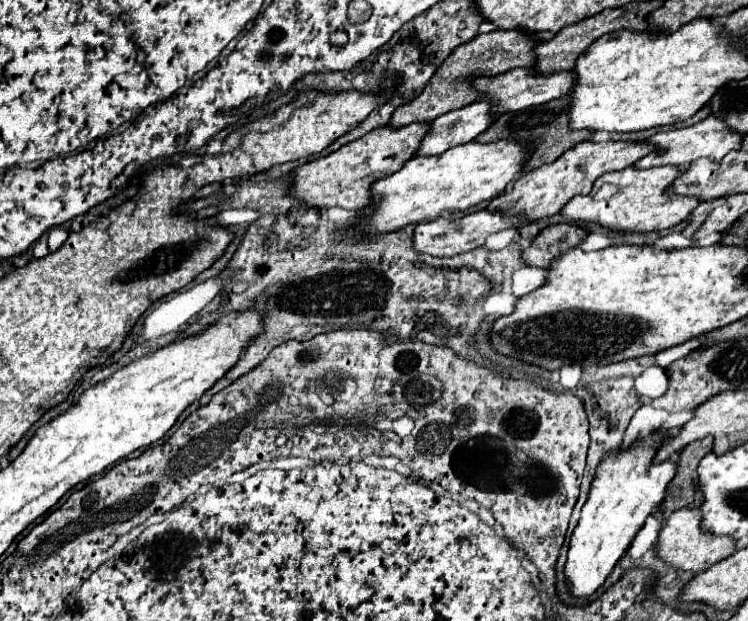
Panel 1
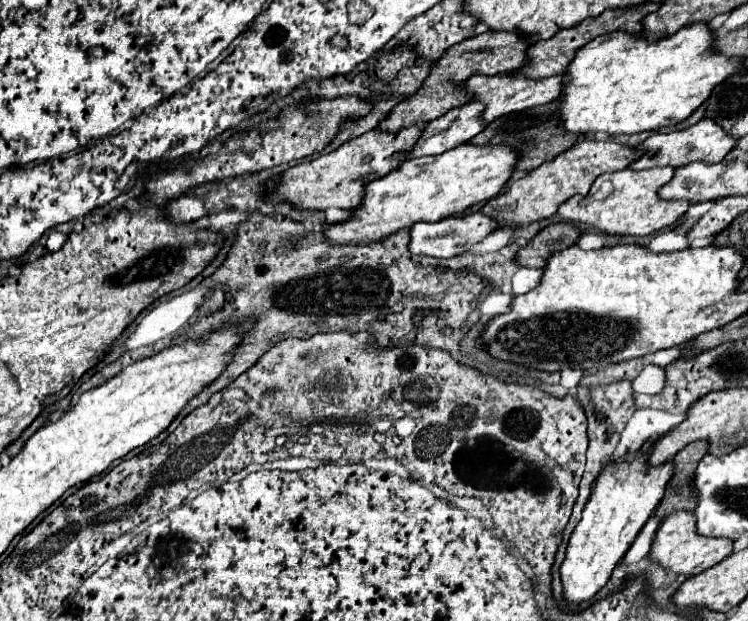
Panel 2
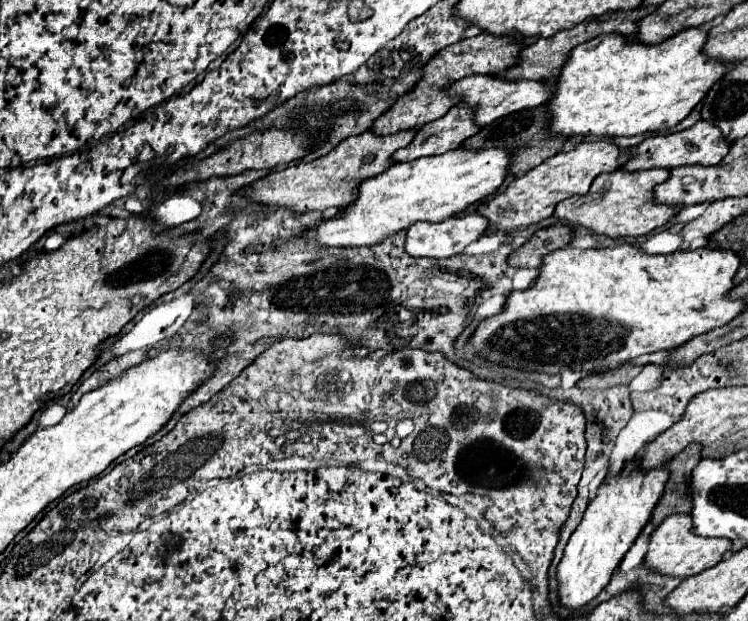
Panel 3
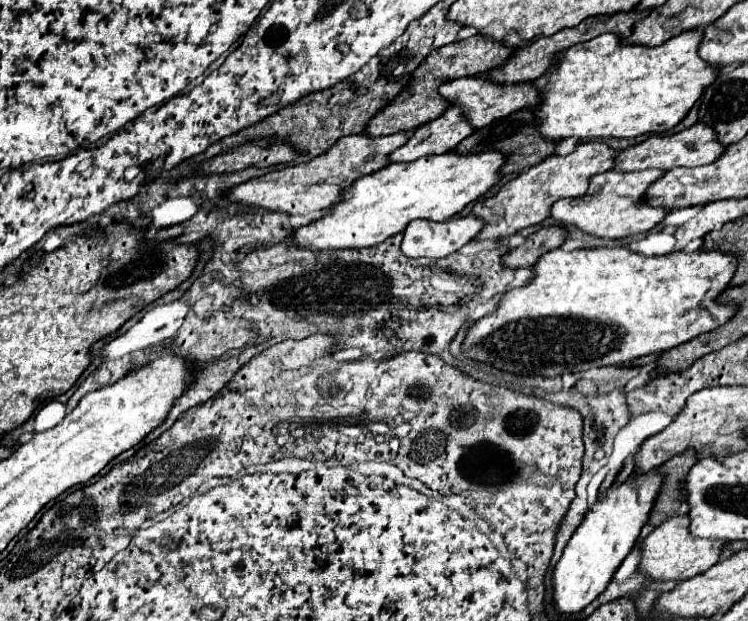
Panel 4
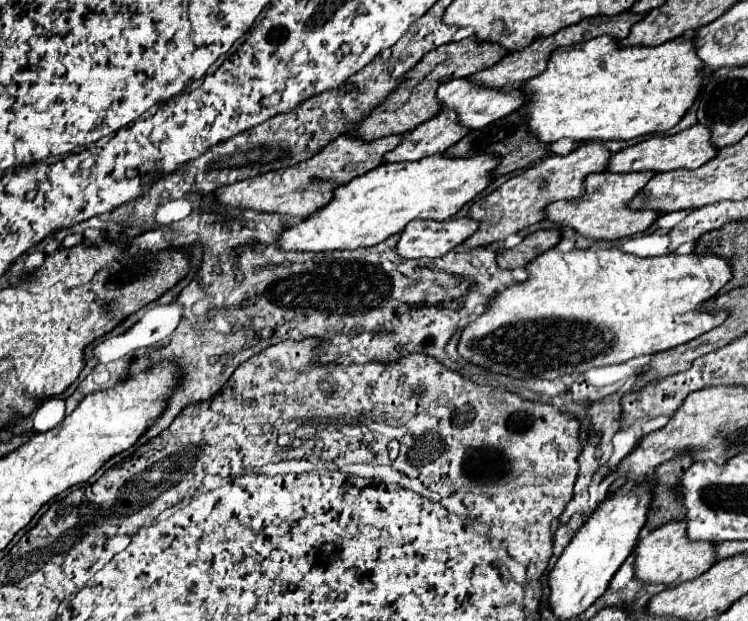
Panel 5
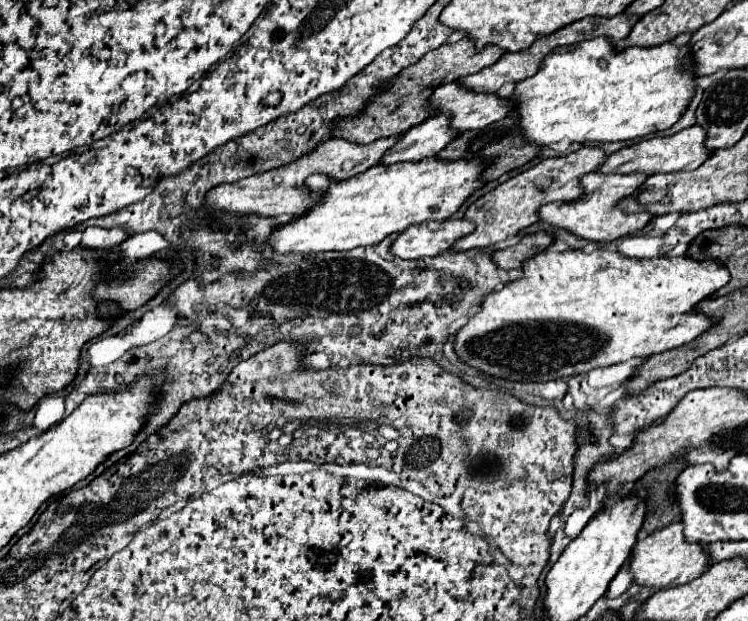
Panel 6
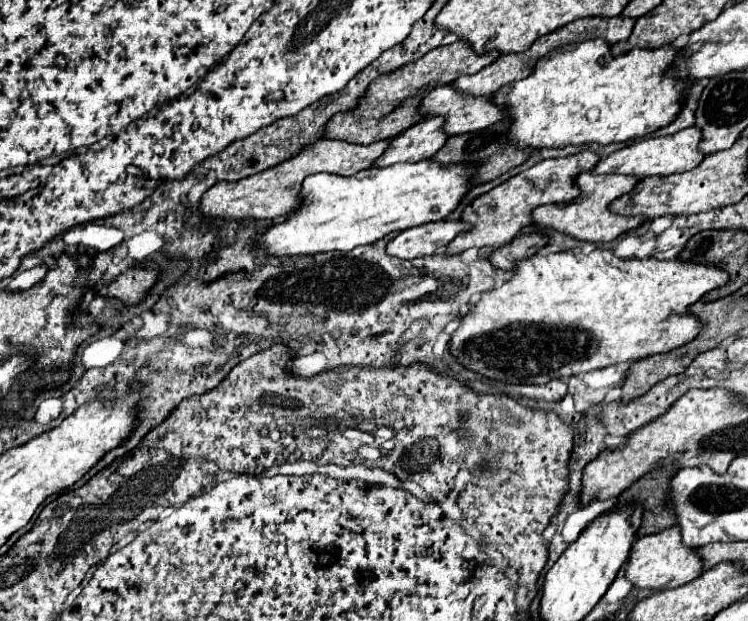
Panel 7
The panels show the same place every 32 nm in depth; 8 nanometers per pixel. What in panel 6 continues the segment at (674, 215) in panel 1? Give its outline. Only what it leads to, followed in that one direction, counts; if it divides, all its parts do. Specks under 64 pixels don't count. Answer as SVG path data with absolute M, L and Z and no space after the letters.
M584 174L580 178L580 186L584 190L584 194L578 200L572 202L552 202L552 204L544 204L538 210L538 220L546 222L554 228L562 228L572 232L578 238L590 240L590 242L610 242L616 240L620 236L626 234L634 234L638 230L642 230L652 216L644 214L626 214L620 212L616 208L616 202L622 200L624 196L630 196L642 182L646 180L646 176L640 174Z

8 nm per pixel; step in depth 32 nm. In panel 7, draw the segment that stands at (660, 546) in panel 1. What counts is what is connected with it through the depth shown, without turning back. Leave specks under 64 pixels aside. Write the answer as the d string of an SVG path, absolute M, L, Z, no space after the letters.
M676 526L666 528L660 534L638 538L634 542L630 556L628 556L628 562L626 562L628 582L632 582L632 586L638 590L650 590L650 592L678 588L682 584L694 580L700 572L702 572L700 560L694 554L694 548L680 544L680 530Z

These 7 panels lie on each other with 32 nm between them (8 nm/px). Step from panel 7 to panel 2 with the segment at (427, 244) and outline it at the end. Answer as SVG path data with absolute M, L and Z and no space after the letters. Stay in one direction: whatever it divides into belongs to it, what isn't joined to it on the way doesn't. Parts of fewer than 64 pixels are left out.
M474 212L474 214L466 214L462 218L448 218L448 220L440 220L440 222L416 222L410 228L410 242L408 242L408 250L416 256L434 256L434 258L452 258L456 254L462 254L468 250L470 244L480 242L484 236L488 236L490 232L494 232L498 228L496 220L484 216L482 212Z

